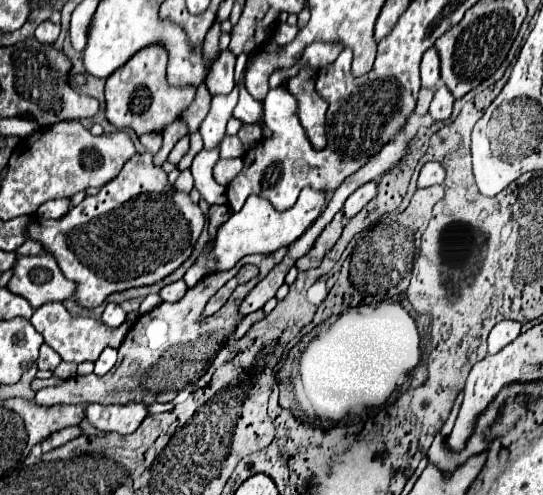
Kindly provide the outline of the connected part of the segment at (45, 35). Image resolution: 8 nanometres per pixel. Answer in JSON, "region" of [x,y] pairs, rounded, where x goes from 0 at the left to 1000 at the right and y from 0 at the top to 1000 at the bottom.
{"region":[[[92,40],[77,44],[77,48],[66,57],[66,81],[70,81],[70,85],[88,85],[88,89],[96,89],[96,85],[103,85],[107,69],[110,69],[110,48],[96,48]]]}

